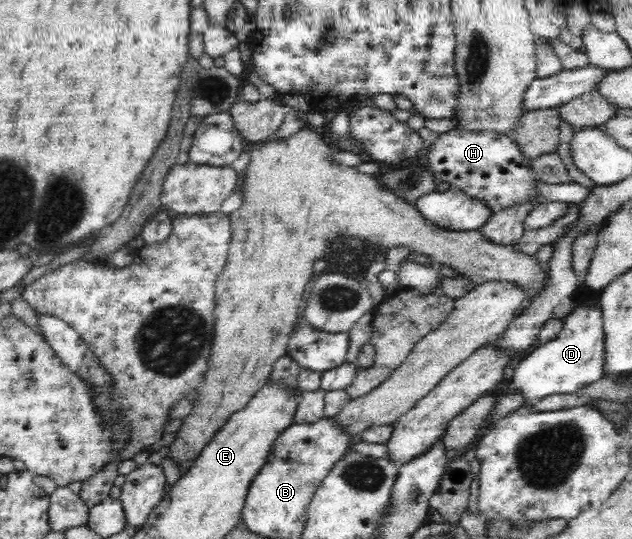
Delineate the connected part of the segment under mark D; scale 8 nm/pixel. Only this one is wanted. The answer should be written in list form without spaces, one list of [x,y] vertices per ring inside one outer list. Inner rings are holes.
[[[578,306],[563,318],[563,328],[560,333],[546,343],[533,346],[529,354],[520,361],[512,379],[512,389],[520,389],[525,399],[542,399],[552,394],[574,394],[582,387],[598,381],[605,375],[605,333],[600,308],[594,306]]]

